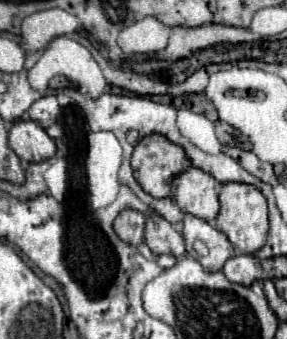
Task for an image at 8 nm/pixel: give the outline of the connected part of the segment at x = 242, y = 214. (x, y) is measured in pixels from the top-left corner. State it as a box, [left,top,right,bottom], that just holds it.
[214,183,268,255]

